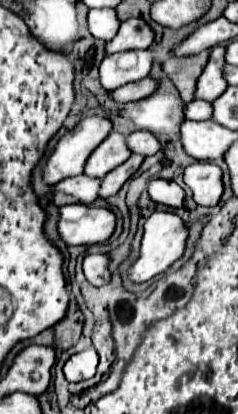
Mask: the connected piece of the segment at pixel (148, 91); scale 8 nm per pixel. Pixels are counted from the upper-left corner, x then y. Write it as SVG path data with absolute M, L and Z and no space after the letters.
M145 77L137 83L127 83L125 87L119 87L115 91L111 91L113 99L119 101L119 103L129 103L129 101L139 101L139 99L145 99L149 95L153 95L159 87L159 81L151 79L151 77Z

